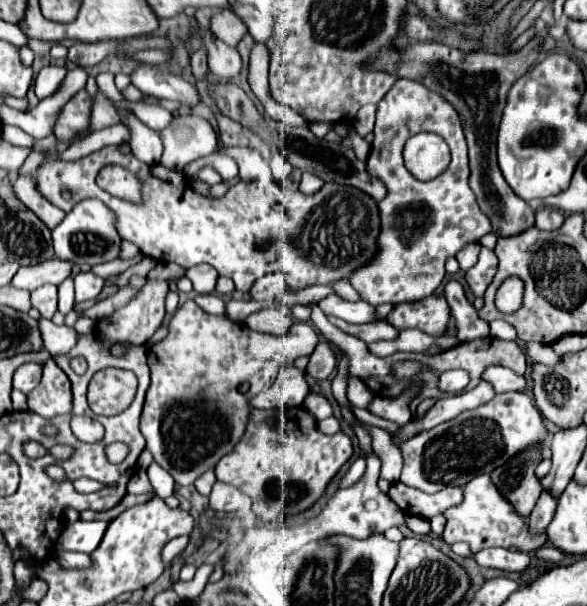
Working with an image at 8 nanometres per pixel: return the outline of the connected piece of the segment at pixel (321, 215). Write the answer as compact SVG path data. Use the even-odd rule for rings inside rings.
M103 147L87 157L81 157L79 161L47 161L41 163L35 173L35 187L39 187L39 193L47 201L51 201L55 207L63 209L65 213L79 203L81 199L93 197L103 201L113 213L115 213L115 227L119 229L121 237L135 243L143 255L159 261L159 263L177 263L185 269L197 265L197 263L209 263L217 269L219 275L231 277L237 291L249 293L255 279L263 277L265 273L281 271L287 279L287 283L293 289L303 289L309 285L329 285L337 279L351 277L351 273L365 265L377 251L377 235L379 235L379 209L377 203L363 191L347 185L337 183L325 183L321 191L307 197L301 191L289 191L285 187L275 189L275 195L269 197L269 193L257 183L257 181L239 181L233 185L223 197L211 199L195 193L191 185L187 183L185 175L173 169L167 169L163 165L151 165L139 161L133 155L123 155L117 151L117 147ZM105 165L123 165L127 171L135 173L141 181L141 201L131 203L127 199L119 199L101 187L97 187L95 177Z

